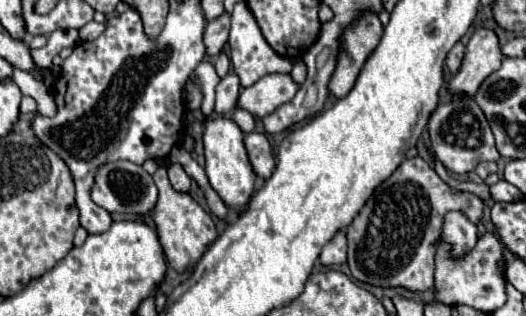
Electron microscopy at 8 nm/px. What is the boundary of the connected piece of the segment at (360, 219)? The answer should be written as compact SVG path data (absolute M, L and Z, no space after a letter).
M422 157L404 159L346 229L352 277L376 287L404 287L408 291L432 289L436 251L448 211L460 211L478 225L484 213L484 201L474 193L450 187Z

